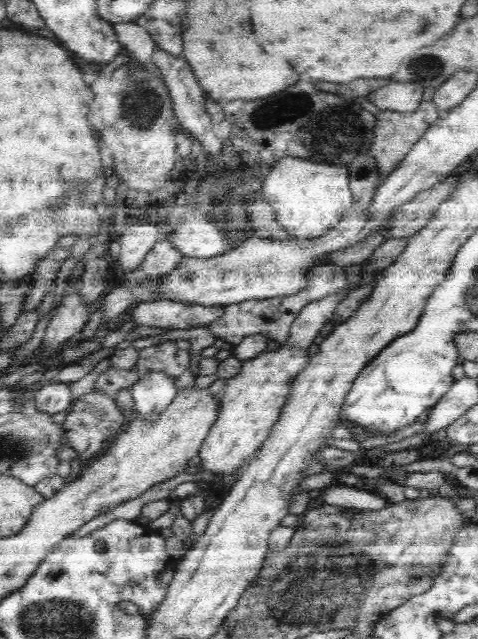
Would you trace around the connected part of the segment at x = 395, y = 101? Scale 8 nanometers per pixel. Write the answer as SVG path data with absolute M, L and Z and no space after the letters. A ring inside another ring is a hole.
M389 81L385 87L366 95L365 99L374 103L379 111L385 109L411 112L422 102L423 90L417 83Z

